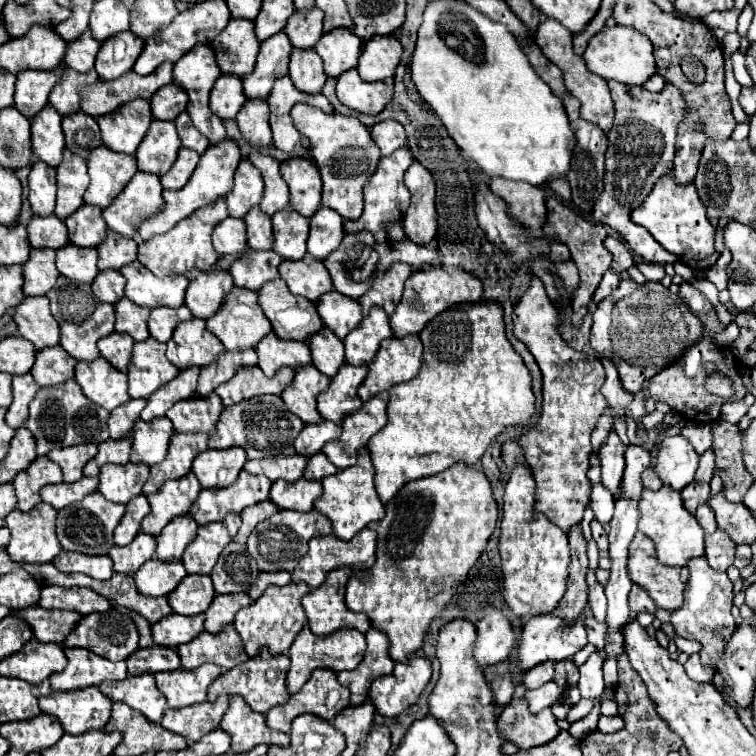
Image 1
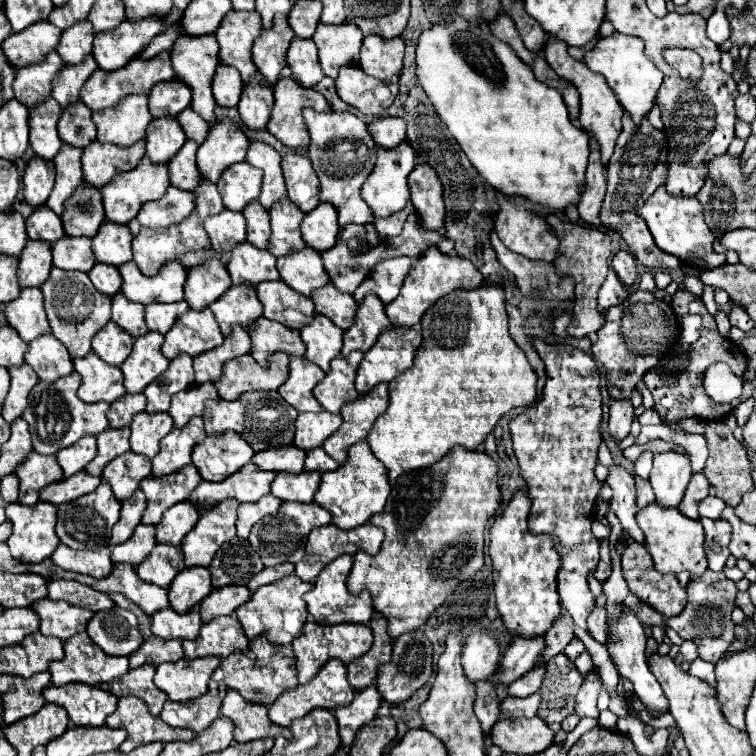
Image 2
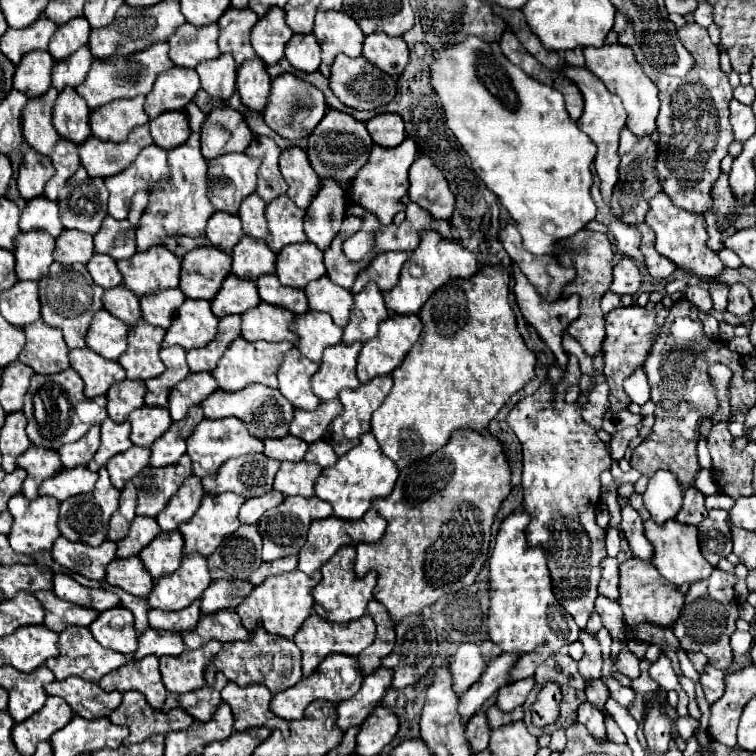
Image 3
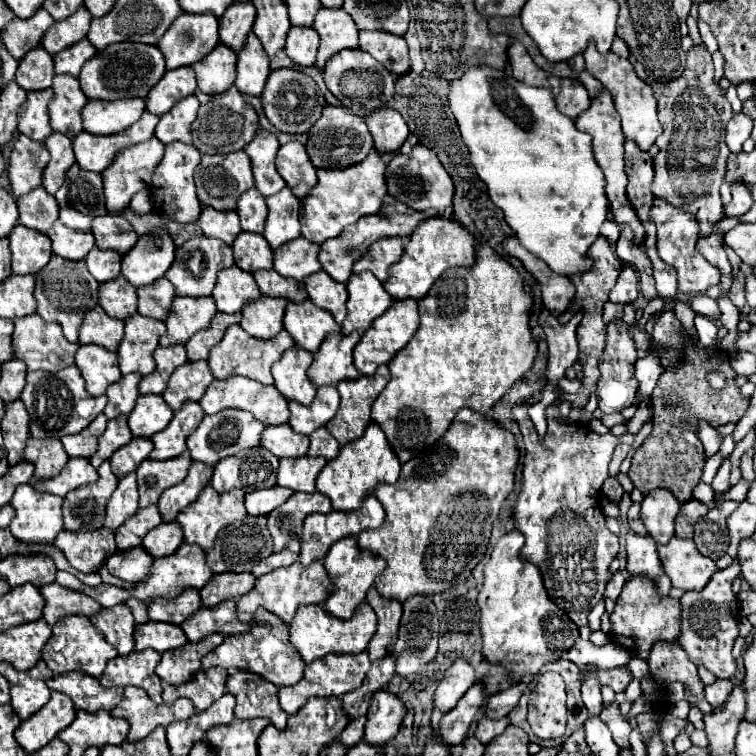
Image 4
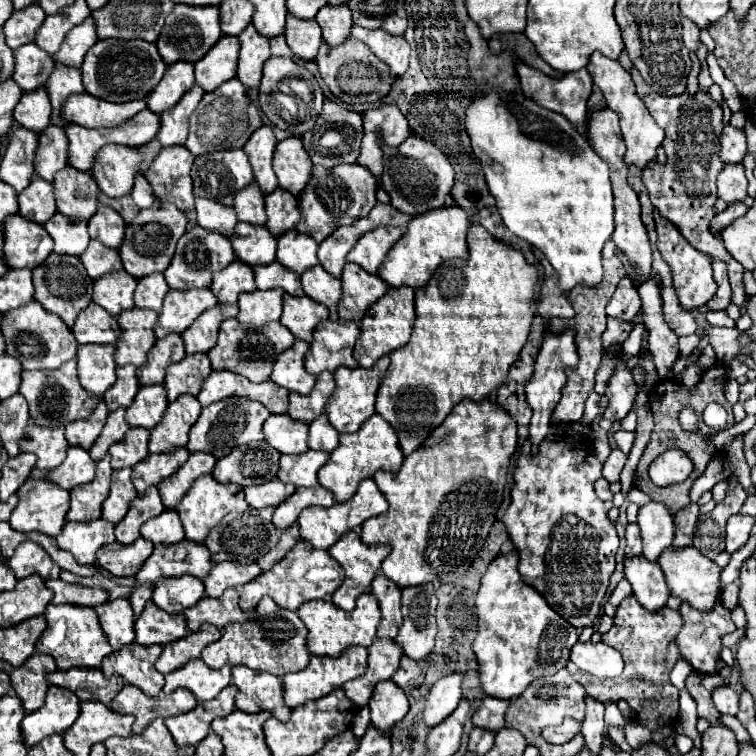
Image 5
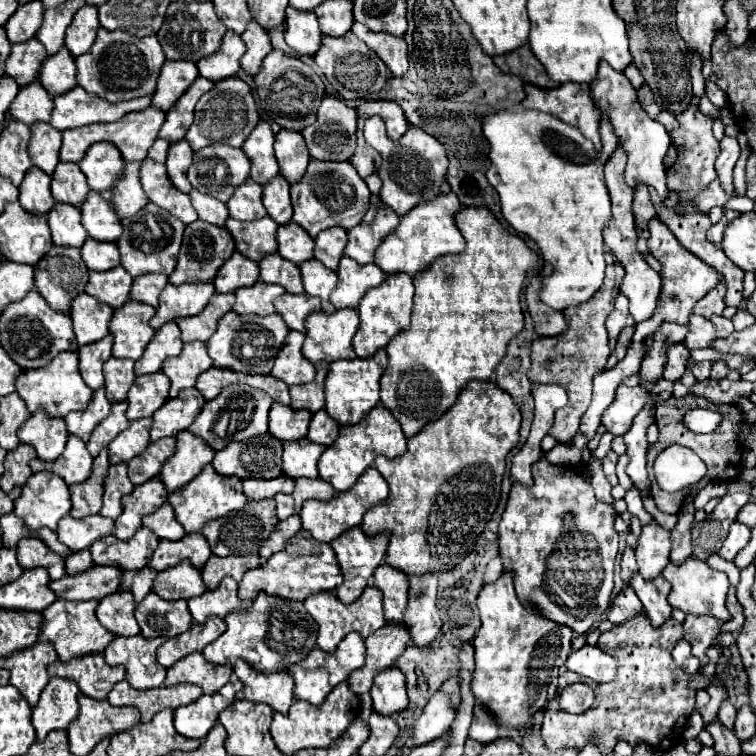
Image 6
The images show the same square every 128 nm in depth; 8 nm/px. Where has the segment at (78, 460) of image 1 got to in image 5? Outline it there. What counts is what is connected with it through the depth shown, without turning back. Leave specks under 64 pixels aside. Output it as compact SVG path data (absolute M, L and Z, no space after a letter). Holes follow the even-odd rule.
M100 398L98 406L92 410L92 416L88 416L88 420L76 420L76 424L68 424L66 440L70 442L70 446L80 446L88 450L94 444L94 440L100 436L106 418L108 418L108 408Z

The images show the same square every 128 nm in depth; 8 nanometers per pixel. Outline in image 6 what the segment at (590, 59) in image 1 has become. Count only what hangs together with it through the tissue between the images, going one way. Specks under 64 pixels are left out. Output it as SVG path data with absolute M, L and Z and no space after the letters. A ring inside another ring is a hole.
M600 62L598 78L590 84L590 94L592 94L594 104L598 108L602 108L602 112L608 114L608 120L612 124L612 132L618 138L618 144L622 144L622 148L626 150L626 156L628 156L626 184L630 188L636 188L638 184L652 186L652 188L656 188L660 198L666 198L668 196L666 168L662 164L662 160L666 156L666 150L670 146L670 136L666 134L666 128L660 122L652 120L640 108L636 90L628 82L628 78L622 72L616 72L608 62Z

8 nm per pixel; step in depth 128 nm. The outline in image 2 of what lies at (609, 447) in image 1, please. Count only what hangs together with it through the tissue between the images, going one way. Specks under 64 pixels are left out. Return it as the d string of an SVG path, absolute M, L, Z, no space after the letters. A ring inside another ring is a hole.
M612 466L610 468L610 474L608 474L608 480L606 480L612 490L614 490L614 498L610 502L616 518L620 520L624 532L634 540L634 542L644 542L644 534L640 532L638 528L638 522L636 522L636 512L638 512L638 506L636 506L636 490L634 490L634 478L620 466Z

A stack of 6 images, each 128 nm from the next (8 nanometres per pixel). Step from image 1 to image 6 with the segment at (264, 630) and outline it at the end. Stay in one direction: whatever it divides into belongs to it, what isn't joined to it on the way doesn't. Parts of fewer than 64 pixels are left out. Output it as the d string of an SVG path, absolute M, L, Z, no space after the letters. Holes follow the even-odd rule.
M300 530L292 540L288 540L284 550L272 554L262 566L244 574L244 578L240 580L238 596L242 600L254 600L258 592L266 592L270 596L284 596L286 600L304 600L310 594L316 594L320 590L334 590L340 584L342 574L332 546L320 544L318 540L312 540L308 532Z

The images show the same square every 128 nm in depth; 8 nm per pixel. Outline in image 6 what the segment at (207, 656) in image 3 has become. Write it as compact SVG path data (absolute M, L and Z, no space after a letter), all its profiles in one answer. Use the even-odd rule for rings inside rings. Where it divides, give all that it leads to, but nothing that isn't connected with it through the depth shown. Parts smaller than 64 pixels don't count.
M210 616L204 624L194 624L188 632L168 638L158 648L158 662L168 668L192 652L202 652L206 644L214 642L224 632L224 628L226 628L226 622L214 616Z

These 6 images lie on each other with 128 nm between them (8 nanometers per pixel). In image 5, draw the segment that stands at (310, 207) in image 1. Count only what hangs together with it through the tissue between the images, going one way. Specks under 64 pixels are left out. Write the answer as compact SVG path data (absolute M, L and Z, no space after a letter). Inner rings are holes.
M292 136L280 140L274 150L274 172L278 176L280 188L298 196L304 190L304 184L310 180L312 162L302 146L302 140Z

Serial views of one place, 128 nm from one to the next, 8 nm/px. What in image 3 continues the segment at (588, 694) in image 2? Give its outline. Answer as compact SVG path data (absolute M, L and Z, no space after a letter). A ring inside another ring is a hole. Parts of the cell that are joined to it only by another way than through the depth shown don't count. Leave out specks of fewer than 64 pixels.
M584 702L578 708L578 722L588 728L588 732L598 740L598 742L608 742L606 738L606 726L604 726L604 716L600 710L596 710L590 702Z

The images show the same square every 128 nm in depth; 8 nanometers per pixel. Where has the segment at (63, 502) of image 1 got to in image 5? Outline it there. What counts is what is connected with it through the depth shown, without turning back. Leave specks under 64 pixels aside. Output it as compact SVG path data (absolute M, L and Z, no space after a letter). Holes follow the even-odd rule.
M68 448L68 456L66 460L52 468L52 472L44 472L40 468L32 468L32 478L48 478L52 482L56 482L60 488L70 490L74 486L80 484L88 484L94 478L94 462L90 460L88 452L84 452L82 448Z

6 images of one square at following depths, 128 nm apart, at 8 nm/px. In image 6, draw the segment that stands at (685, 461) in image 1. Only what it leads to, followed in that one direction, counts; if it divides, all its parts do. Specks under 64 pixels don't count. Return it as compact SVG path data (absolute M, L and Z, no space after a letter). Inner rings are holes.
M652 522L644 526L636 546L636 562L644 580L654 580L670 562L670 532Z

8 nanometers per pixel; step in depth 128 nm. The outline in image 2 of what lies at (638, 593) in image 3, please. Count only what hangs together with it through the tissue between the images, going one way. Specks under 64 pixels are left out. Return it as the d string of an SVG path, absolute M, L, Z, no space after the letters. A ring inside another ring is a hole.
M632 542L624 554L622 554L622 572L624 572L624 580L628 582L628 588L648 606L656 608L662 616L672 618L676 614L682 612L684 604L686 604L686 590L680 586L678 578L672 574L660 574L656 572L656 568L652 566L652 558L648 556L648 550L644 548L644 544L636 544Z

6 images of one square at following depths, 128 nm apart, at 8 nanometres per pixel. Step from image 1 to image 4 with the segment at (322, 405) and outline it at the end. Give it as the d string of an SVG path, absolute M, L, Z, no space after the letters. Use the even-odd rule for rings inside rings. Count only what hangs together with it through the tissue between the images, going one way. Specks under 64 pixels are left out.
M336 332L332 336L324 338L324 344L320 344L318 352L314 354L312 366L308 368L308 378L316 386L332 384L336 386L342 380L354 380L358 378L358 370L352 362L352 350L358 344L360 334L342 334Z

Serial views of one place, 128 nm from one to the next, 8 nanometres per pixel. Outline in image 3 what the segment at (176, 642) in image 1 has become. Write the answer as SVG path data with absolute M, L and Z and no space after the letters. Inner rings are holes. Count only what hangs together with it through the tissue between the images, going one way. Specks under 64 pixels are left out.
M200 602L190 604L188 608L180 612L164 612L164 610L148 610L150 628L156 630L168 630L168 632L184 632L192 630L200 618Z

